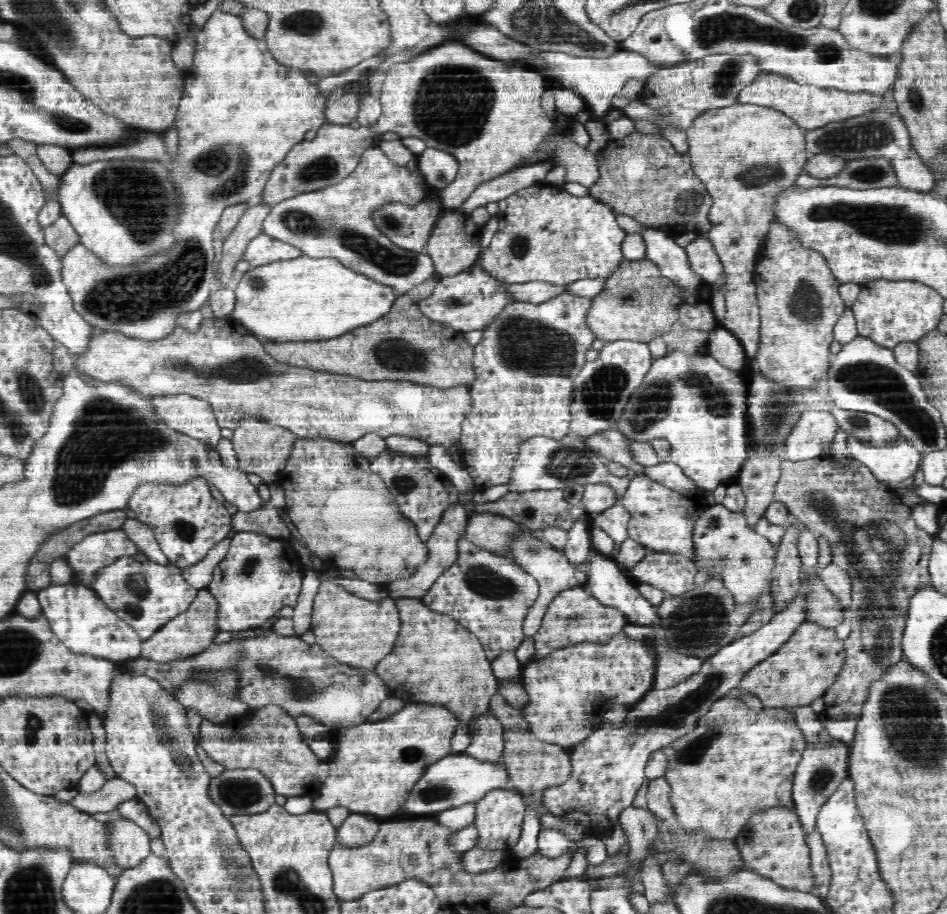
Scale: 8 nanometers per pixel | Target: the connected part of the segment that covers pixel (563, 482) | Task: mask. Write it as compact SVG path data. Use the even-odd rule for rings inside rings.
M568 432L560 440L545 436L533 436L526 439L520 446L516 455L511 478L507 482L509 489L515 494L528 491L552 491L563 489L574 484L606 483L617 491L617 502L623 502L623 496L628 488L629 481L626 477L613 476L604 465L596 452L586 449L583 436Z

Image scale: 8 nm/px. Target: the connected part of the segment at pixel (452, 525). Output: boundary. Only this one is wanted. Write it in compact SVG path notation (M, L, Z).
M465 507L446 508L442 514L442 520L438 522L432 536L427 540L426 546L429 548L429 558L425 560L420 566L417 567L416 574L410 579L400 579L394 583L390 583L387 588L389 596L393 599L398 598L415 598L420 599L433 582L443 573L448 570L458 560L458 540L464 538L465 530L467 527L467 518L469 511Z

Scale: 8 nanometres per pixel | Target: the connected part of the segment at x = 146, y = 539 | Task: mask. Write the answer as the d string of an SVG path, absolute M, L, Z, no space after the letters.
M132 515L123 522L121 529L136 544L140 554L144 554L150 561L157 564L172 565L172 561L160 549L160 545L151 528L147 527L142 521Z

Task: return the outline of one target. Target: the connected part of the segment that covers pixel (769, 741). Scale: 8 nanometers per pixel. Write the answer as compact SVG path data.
M732 694L720 698L715 704L711 705L710 711L698 720L698 725L687 732L678 740L674 740L668 744L662 752L668 758L668 770L664 774L664 779L670 783L670 798L675 814L678 816L678 821L682 825L682 829L688 832L709 833L713 837L733 837L739 834L742 828L749 824L749 821L762 811L773 810L775 807L786 807L791 812L796 812L793 799L793 778L796 772L798 763L802 760L802 754L806 750L807 743L805 742L805 733L802 732L800 726L797 725L795 715L792 710L763 708L758 712L750 709L742 699L735 697Z

